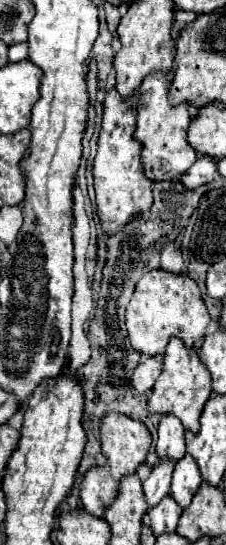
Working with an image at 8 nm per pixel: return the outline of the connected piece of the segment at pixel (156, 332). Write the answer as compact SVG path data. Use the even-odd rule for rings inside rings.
M162 269L148 271L138 281L136 291L126 307L126 327L132 349L142 355L162 355L170 337L178 337L192 347L206 337L210 325L208 309L200 297L198 285L188 275L174 275Z

